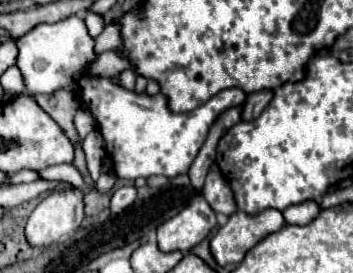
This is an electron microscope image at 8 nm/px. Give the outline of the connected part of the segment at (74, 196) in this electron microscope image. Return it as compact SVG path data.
M78 188L70 192L52 192L30 214L26 224L26 242L32 248L46 248L76 232L82 220L84 204Z

